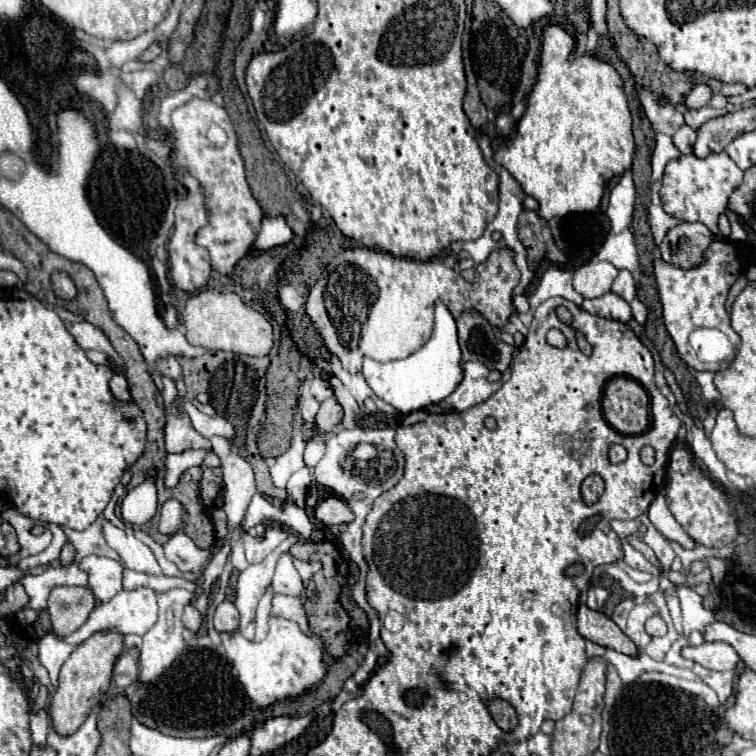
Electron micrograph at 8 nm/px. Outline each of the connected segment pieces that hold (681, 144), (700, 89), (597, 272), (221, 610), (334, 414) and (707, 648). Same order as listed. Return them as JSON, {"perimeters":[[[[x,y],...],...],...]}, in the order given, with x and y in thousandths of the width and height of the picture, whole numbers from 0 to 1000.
{"perimeters":[[[[902,165],[897,173],[894,173],[894,194],[902,200],[902,202],[913,202],[915,200],[915,189],[918,189],[918,173],[910,168],[910,165]]],[[[921,112],[921,115],[910,123],[905,139],[907,139],[910,144],[926,144],[926,142],[934,142],[934,139],[937,139],[939,128],[942,128],[942,123],[939,123],[939,115],[937,115],[937,112]]],[[[780,345],[762,356],[759,361],[759,382],[772,396],[796,393],[807,385],[810,372],[815,369],[817,356],[804,345]]],[[[294,795],[286,808],[283,808],[283,832],[288,837],[310,837],[315,835],[317,827],[317,813],[304,795]]],[[[437,525],[431,528],[426,536],[423,536],[423,544],[418,549],[418,560],[421,560],[421,567],[426,573],[434,573],[439,570],[444,562],[452,560],[452,538],[450,533],[444,530],[444,525]]],[[[931,849],[926,856],[907,856],[902,866],[931,880],[934,885],[947,888],[968,886],[979,874],[974,861],[958,849]]]]}

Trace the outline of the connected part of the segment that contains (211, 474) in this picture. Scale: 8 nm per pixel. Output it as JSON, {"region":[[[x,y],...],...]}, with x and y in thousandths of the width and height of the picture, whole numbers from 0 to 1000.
{"region":[[[272,618],[267,636],[265,636],[265,657],[270,668],[280,668],[294,647],[294,620],[291,618]]]}

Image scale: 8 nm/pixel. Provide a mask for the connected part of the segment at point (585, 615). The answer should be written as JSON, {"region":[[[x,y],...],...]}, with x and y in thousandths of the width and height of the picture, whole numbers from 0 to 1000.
{"region":[[[767,800],[765,806],[765,837],[772,845],[780,845],[796,856],[807,856],[817,864],[844,869],[844,856],[817,832],[812,821],[804,819],[799,811],[778,806],[775,800]]]}

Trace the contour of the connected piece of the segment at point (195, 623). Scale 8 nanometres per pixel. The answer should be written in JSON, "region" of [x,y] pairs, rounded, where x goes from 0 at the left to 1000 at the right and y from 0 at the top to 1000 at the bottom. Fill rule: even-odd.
{"region":[[[249,800],[249,803],[243,806],[241,821],[243,821],[243,829],[249,829],[251,835],[257,835],[257,837],[259,837],[259,835],[265,832],[265,827],[267,827],[267,813],[265,813],[265,808],[262,808],[259,803]]]}

